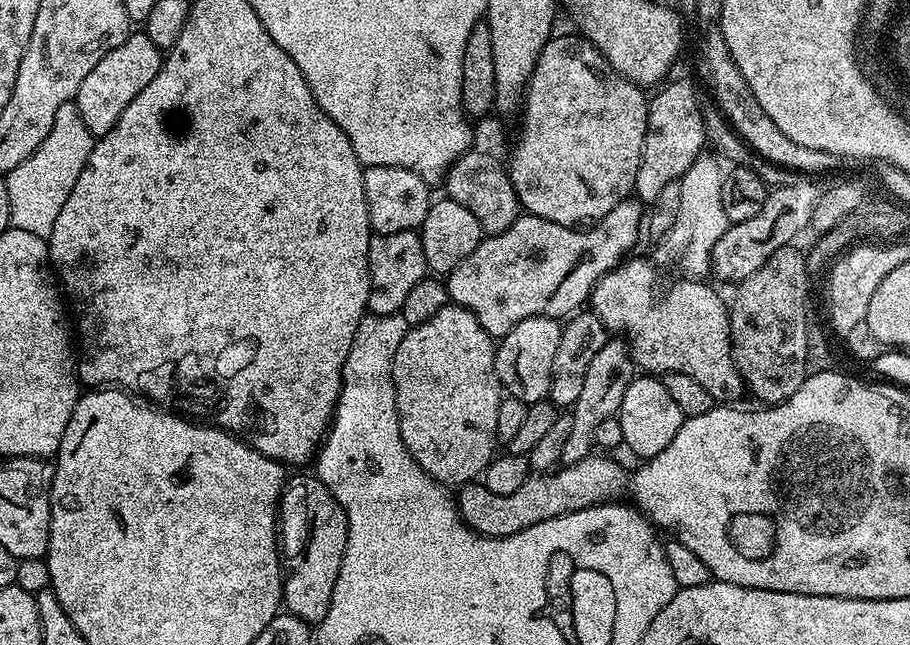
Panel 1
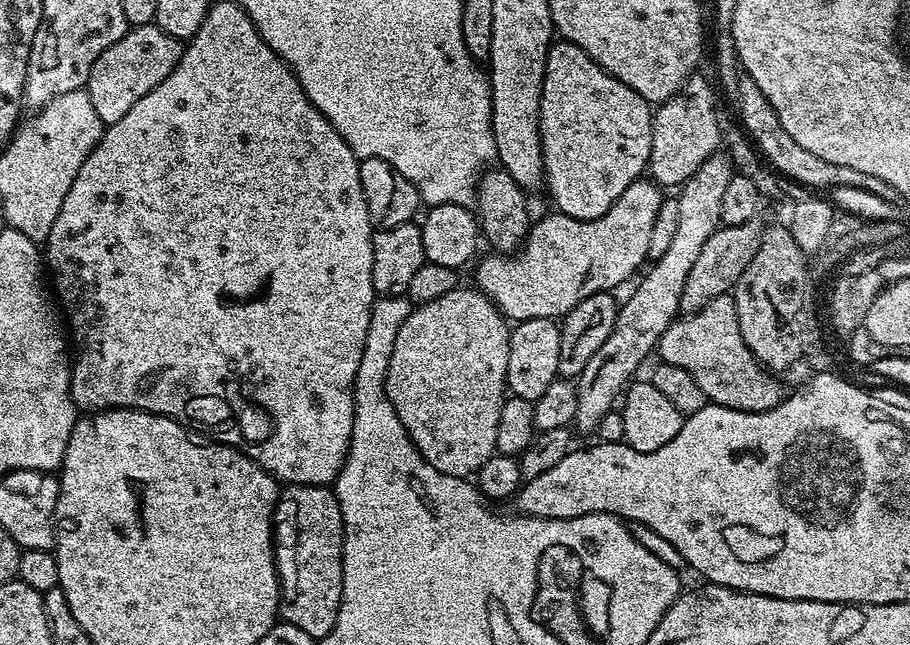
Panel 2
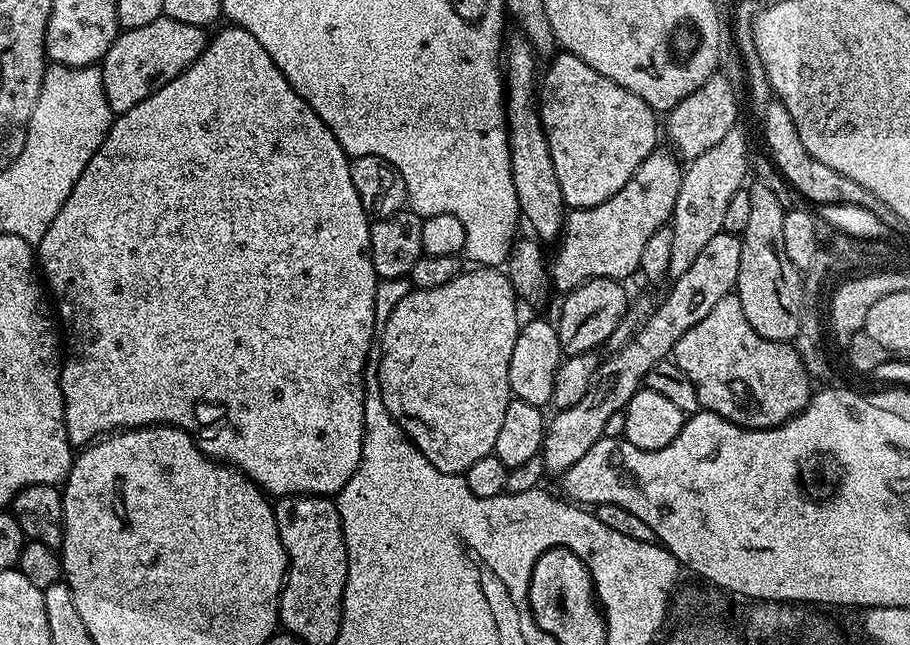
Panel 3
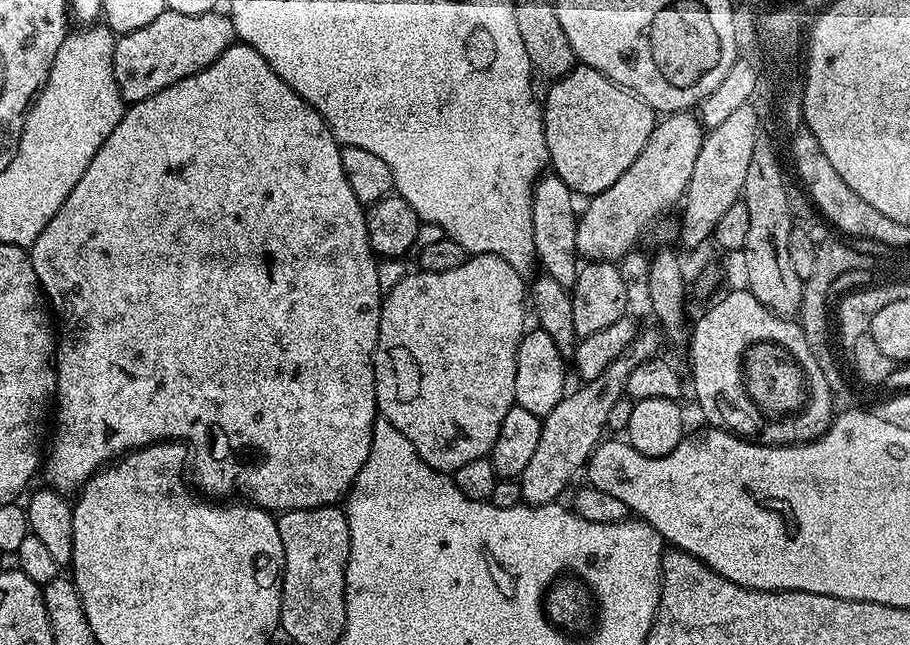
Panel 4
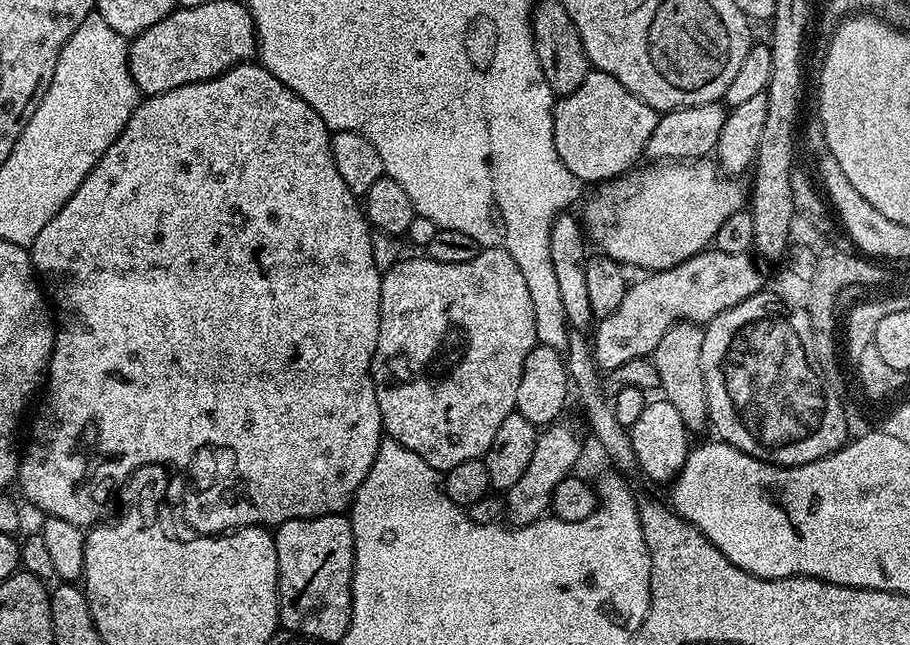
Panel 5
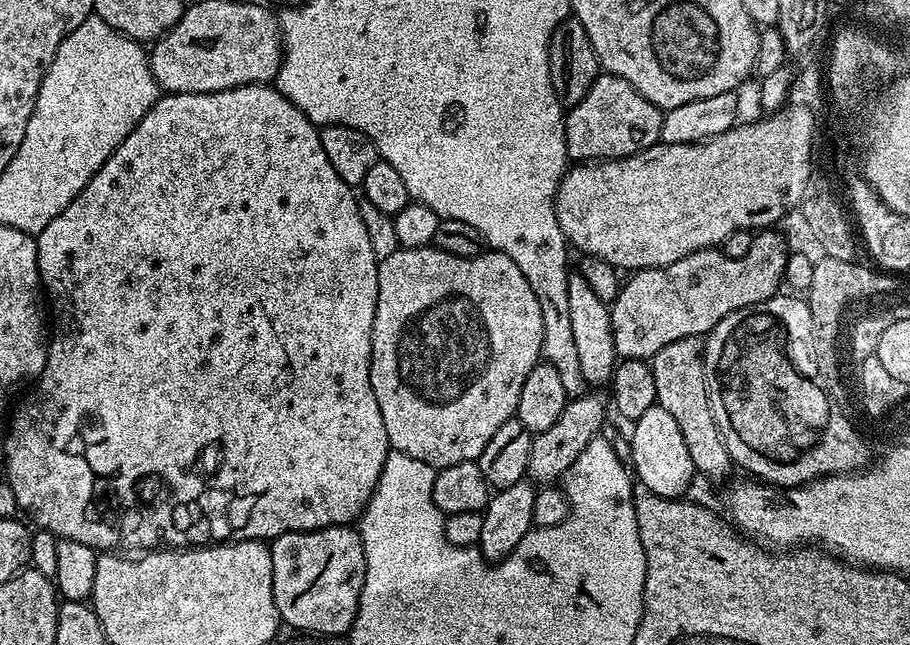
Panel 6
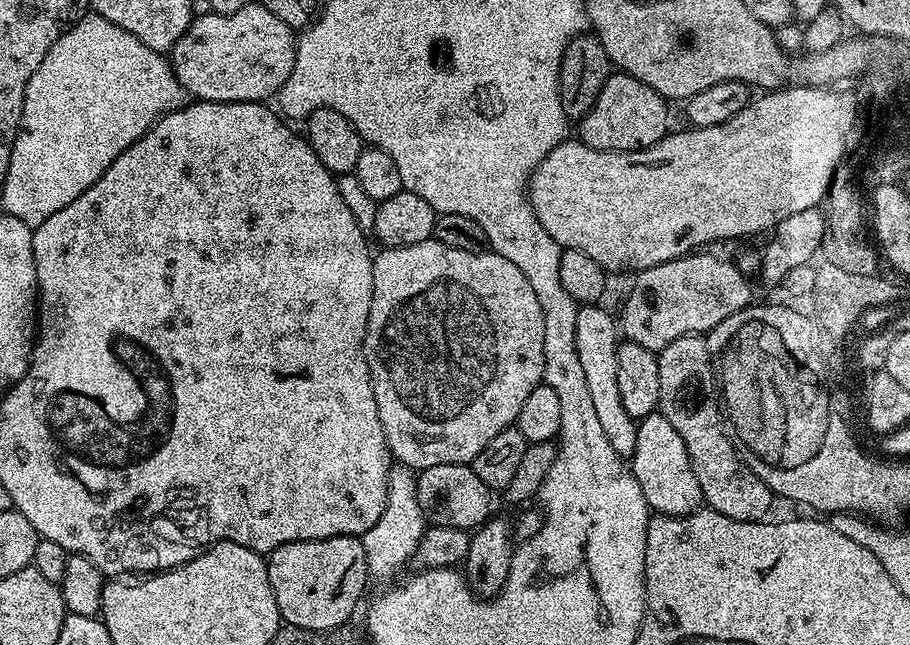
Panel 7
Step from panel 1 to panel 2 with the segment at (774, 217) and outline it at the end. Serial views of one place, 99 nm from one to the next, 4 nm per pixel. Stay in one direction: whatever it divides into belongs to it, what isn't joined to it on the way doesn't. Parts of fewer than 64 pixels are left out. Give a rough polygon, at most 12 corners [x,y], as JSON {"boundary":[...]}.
{"boundary":[[759,219],[716,229],[682,290],[681,313],[727,296],[758,254]]}

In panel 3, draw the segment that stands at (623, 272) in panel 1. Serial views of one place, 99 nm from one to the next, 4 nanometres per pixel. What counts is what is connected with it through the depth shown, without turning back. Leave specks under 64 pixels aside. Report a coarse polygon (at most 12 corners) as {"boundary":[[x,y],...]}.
{"boundary":[[735,294],[671,359],[701,409],[776,428],[809,407],[770,374]]}

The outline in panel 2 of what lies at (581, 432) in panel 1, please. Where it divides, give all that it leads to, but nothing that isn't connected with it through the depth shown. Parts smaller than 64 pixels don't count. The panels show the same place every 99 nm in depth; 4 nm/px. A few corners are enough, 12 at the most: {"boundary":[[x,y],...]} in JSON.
{"boundary":[[731,159],[679,189],[678,231],[619,305],[575,381],[577,433],[595,433],[681,315],[686,278],[721,227]]}

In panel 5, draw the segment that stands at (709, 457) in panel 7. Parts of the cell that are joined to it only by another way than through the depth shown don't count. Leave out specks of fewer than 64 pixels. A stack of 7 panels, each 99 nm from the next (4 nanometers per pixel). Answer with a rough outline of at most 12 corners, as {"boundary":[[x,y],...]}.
{"boundary":[[681,322],[651,354],[663,399],[689,433],[709,427],[699,324]]}

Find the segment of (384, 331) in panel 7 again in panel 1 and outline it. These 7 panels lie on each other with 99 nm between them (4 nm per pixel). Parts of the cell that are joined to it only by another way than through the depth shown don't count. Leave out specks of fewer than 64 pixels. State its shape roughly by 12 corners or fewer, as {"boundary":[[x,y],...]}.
{"boundary":[[450,302],[398,354],[402,442],[445,486],[498,448],[494,338]]}

